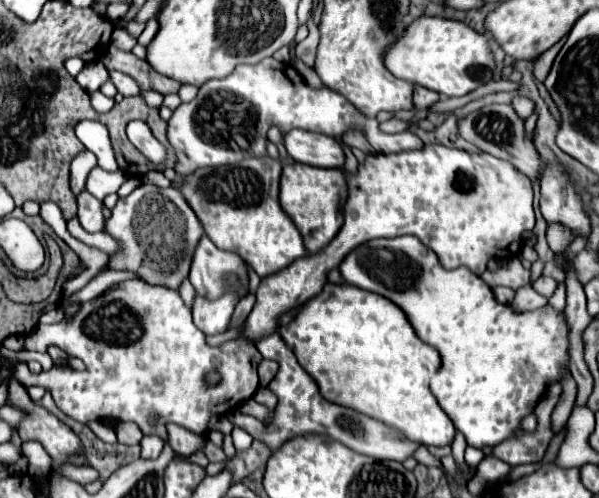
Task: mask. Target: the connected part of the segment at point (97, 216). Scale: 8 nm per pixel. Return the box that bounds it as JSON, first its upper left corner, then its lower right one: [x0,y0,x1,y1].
[77,192,103,232]

